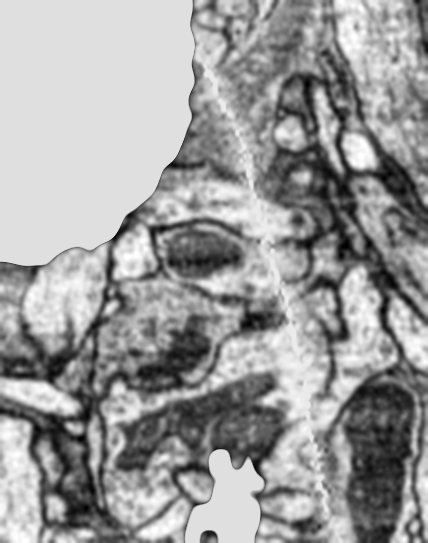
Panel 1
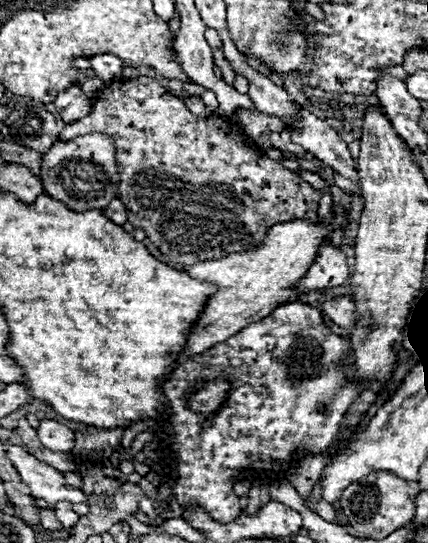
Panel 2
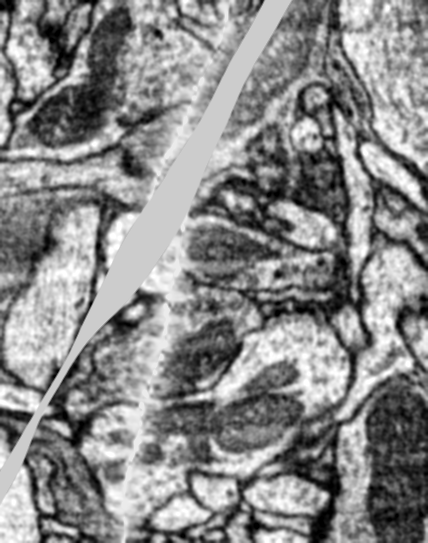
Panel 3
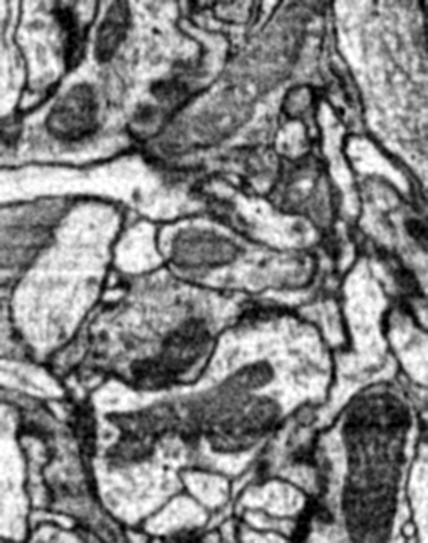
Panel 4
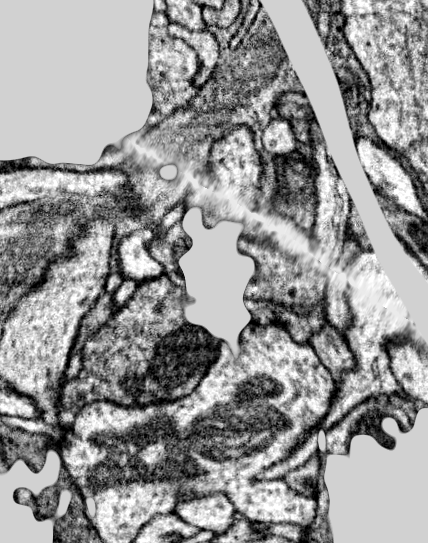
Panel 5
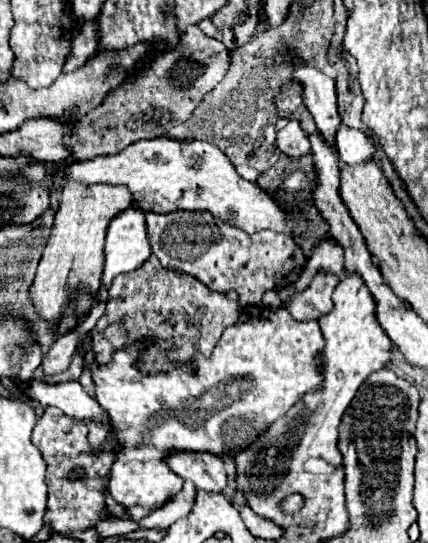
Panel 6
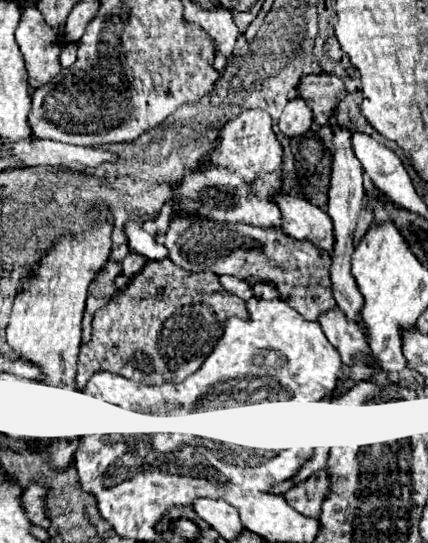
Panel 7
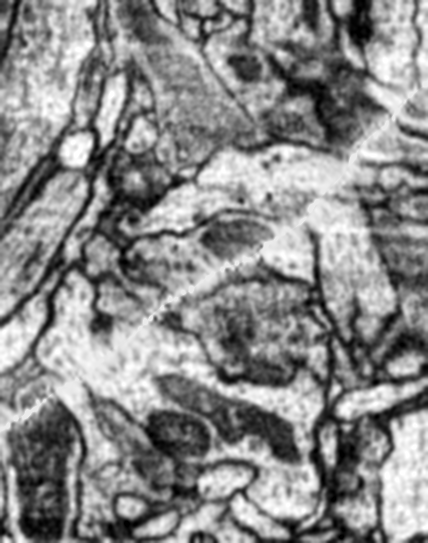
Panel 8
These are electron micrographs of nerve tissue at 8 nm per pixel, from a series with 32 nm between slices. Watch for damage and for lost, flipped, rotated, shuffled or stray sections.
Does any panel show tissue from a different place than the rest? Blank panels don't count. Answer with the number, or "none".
2

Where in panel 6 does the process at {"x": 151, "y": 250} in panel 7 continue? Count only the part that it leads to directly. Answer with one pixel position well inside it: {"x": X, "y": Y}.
{"x": 125, "y": 246}

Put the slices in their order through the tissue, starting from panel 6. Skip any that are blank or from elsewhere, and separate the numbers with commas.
6, 8, 1, 4, 3, 5, 7

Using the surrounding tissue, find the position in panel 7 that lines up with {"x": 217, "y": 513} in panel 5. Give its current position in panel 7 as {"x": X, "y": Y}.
{"x": 223, "y": 515}

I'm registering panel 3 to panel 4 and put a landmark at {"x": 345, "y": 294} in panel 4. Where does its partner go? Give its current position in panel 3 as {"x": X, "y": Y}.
{"x": 359, "y": 289}

